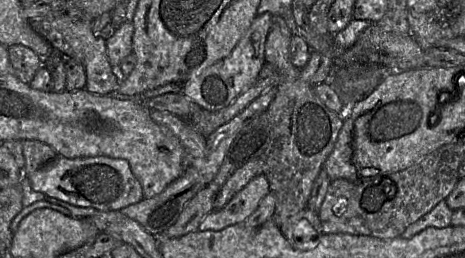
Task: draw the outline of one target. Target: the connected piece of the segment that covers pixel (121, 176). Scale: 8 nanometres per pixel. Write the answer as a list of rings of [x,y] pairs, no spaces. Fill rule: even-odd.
[[[58,156],[42,168],[28,176],[34,191],[55,197],[72,205],[91,207],[99,211],[116,211],[138,203],[144,198],[140,181],[131,171],[128,161],[107,156],[67,158]]]

